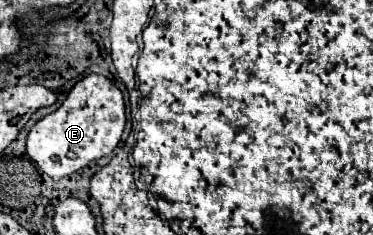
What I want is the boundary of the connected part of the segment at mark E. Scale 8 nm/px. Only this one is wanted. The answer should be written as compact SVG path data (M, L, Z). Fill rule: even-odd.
M90 74L76 82L56 112L44 116L32 126L26 138L26 154L48 176L62 178L108 156L122 138L124 122L122 92L108 78Z

